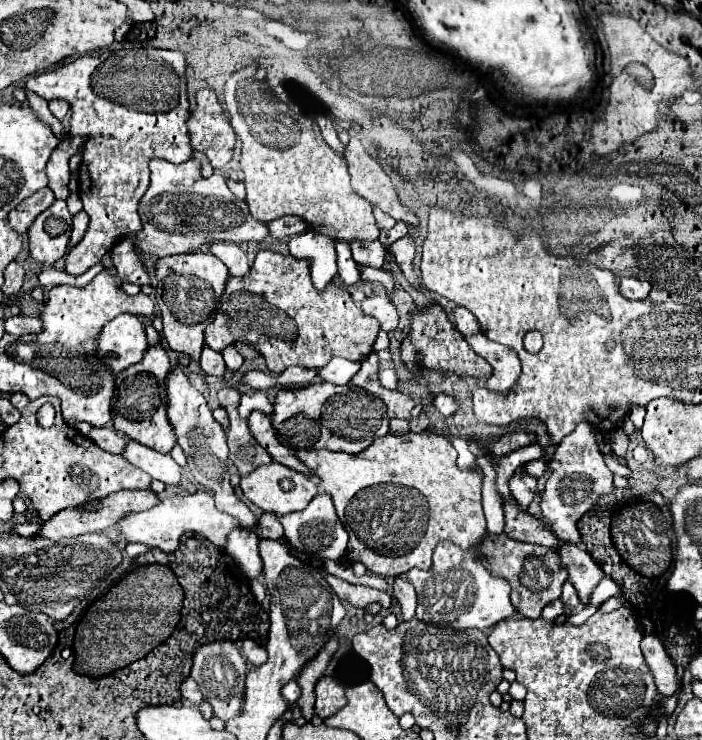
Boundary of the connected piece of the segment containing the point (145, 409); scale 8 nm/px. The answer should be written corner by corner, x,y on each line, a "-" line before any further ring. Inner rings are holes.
161,344
151,346
143,360
125,368
115,376
115,398
113,398
113,426
131,440
155,448
157,452
171,452
175,446
175,434
167,418
165,402
165,378
169,376
171,362

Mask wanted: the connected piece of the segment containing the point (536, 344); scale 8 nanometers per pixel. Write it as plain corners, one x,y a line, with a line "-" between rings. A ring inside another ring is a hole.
527,332
523,342
525,342
525,348
529,352
539,352
541,346
543,346
543,340
541,340
541,334
539,332

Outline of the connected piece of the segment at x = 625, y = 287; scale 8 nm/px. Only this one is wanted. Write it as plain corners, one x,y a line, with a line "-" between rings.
621,278
619,292
629,300
645,300
651,290
651,284
637,278

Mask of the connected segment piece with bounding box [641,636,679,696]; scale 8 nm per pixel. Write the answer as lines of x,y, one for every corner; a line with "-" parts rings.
645,636
641,640
641,650
645,656
645,662
655,678
655,686
657,692
661,696
671,696
677,692
679,680
675,674
675,666
669,658
669,654
665,652
665,646
655,638
655,636

